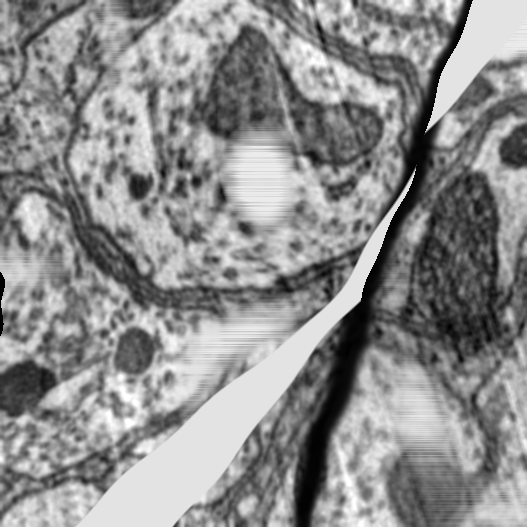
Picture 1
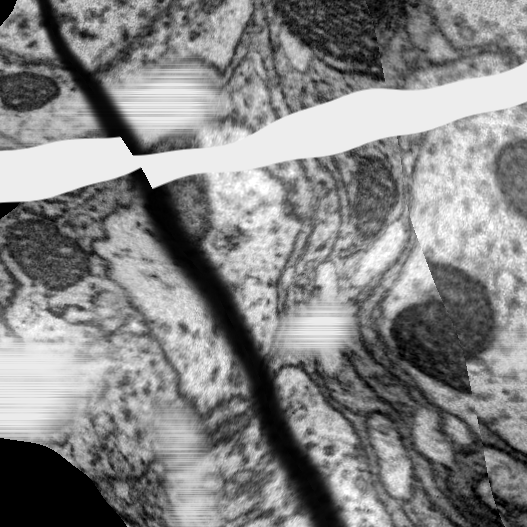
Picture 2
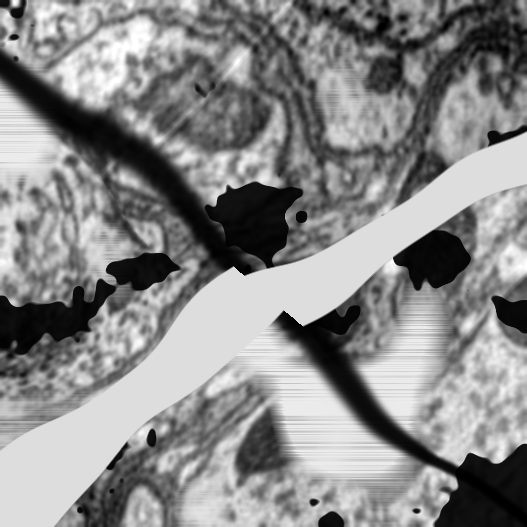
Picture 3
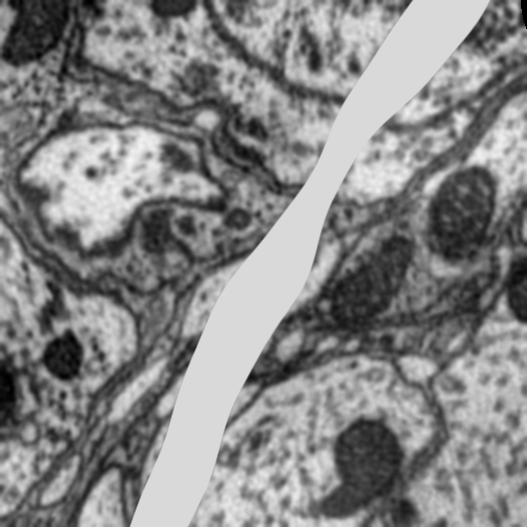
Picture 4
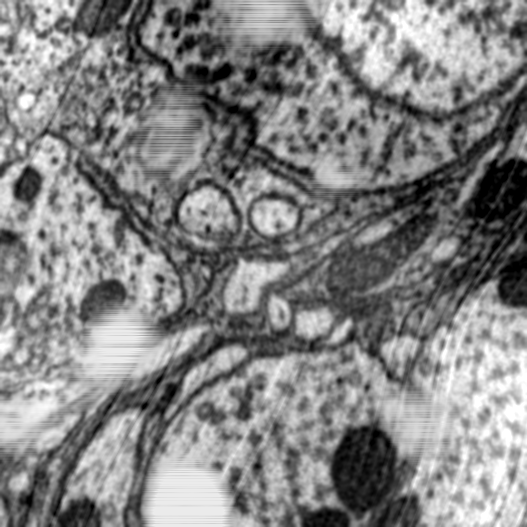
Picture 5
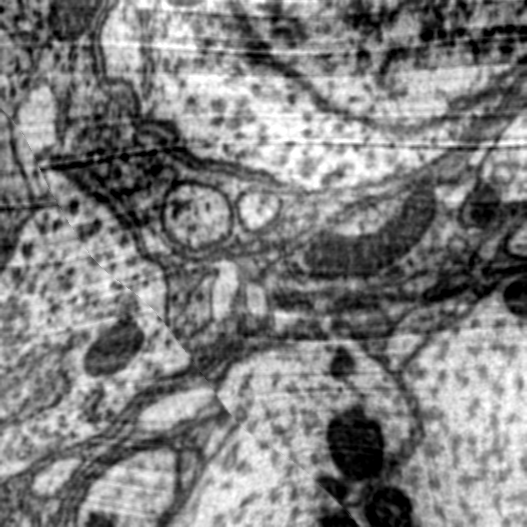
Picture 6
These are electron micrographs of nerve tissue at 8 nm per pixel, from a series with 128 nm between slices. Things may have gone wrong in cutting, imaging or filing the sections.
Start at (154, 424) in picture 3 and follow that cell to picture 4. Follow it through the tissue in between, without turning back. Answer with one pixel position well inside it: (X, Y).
(58, 489)

